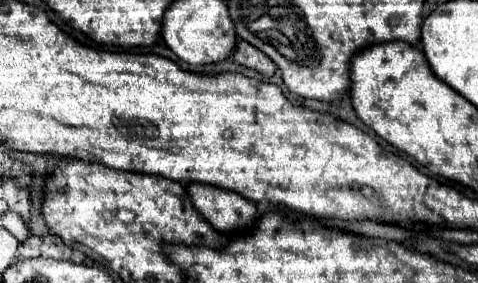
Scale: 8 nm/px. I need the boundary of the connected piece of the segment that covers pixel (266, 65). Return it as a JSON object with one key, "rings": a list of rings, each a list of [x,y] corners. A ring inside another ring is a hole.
{"rings":[[[240,41],[236,51],[234,51],[234,61],[244,65],[244,67],[250,67],[266,77],[272,77],[274,71],[276,71],[276,65],[272,59],[268,59],[260,49],[256,49],[254,45],[248,45],[246,41]]]}

